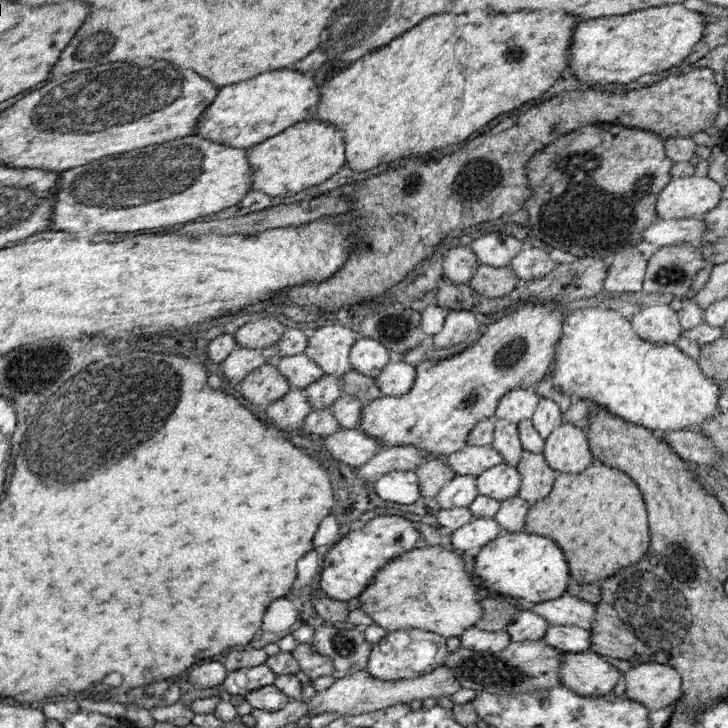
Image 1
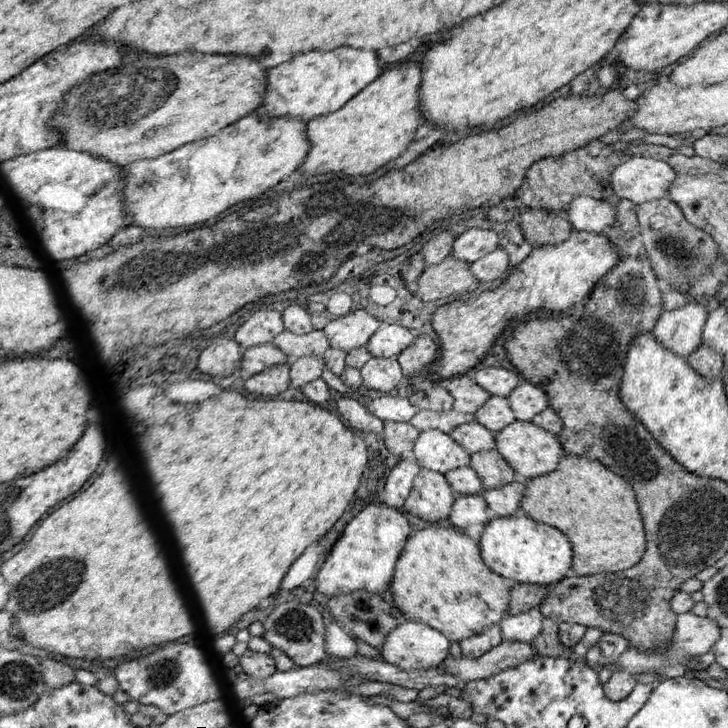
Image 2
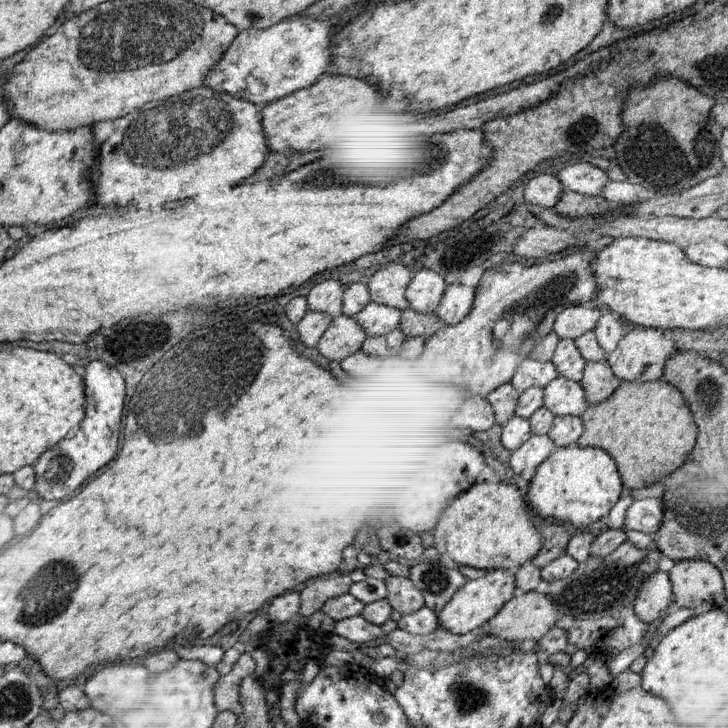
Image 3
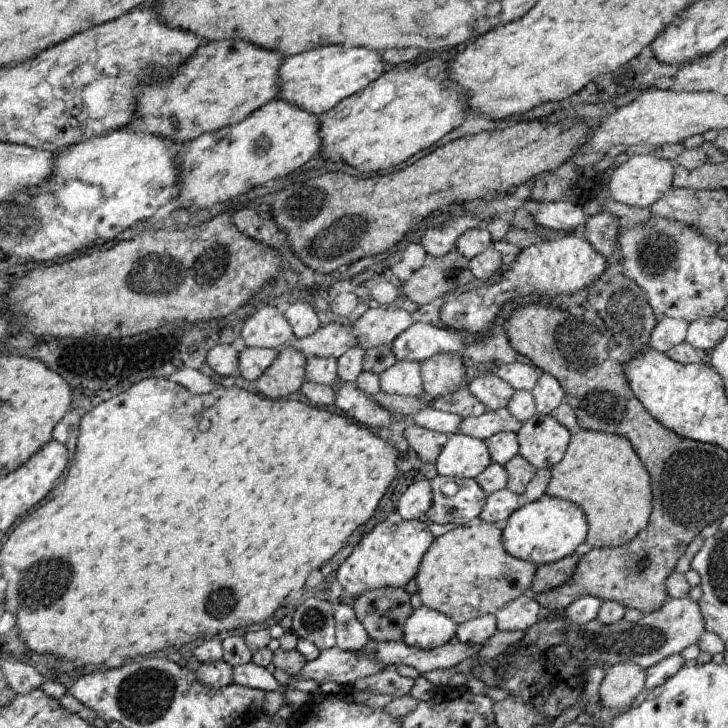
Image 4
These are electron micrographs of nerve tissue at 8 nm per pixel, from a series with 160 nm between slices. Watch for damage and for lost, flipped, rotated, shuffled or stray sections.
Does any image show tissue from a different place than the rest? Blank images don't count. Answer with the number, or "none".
none

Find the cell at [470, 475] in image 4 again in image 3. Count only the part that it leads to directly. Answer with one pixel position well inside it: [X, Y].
[561, 397]

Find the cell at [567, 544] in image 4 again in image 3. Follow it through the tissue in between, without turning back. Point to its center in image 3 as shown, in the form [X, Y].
[581, 486]

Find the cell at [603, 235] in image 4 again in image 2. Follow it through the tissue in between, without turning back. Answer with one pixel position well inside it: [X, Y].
[691, 526]

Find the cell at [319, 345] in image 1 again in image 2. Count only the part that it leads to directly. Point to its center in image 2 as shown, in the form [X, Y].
[353, 330]

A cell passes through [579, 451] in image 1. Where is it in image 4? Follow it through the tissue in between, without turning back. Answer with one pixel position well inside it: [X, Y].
[542, 441]

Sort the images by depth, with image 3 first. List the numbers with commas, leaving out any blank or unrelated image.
3, 1, 2, 4

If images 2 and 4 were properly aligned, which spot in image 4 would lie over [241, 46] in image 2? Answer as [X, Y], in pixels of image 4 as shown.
[234, 37]

